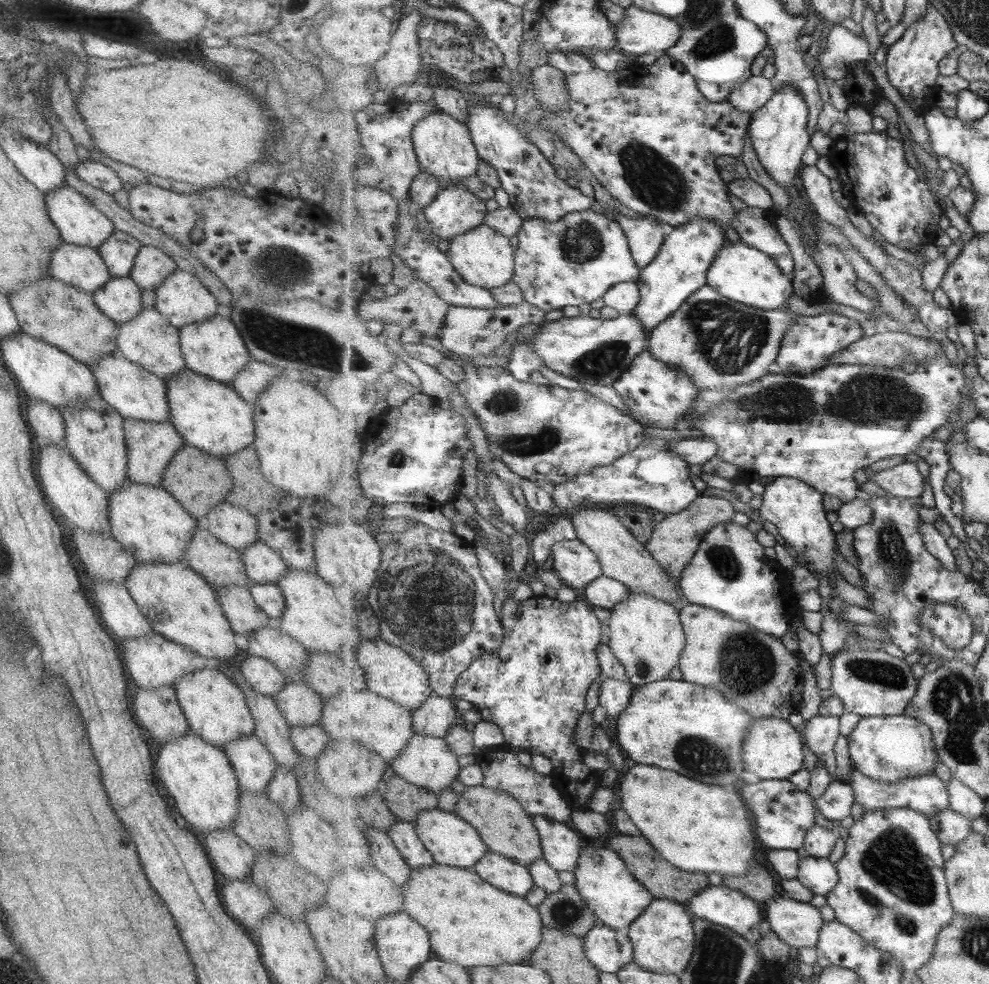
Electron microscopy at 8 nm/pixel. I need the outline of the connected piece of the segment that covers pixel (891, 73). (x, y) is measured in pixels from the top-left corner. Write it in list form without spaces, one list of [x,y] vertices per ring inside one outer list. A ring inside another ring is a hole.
[[[933,5],[925,17],[915,21],[904,32],[896,44],[893,44],[886,56],[886,73],[892,86],[909,103],[909,107],[920,115],[926,115],[937,108],[937,97],[941,91],[937,84],[940,75],[940,63],[947,55],[962,49],[947,19]]]

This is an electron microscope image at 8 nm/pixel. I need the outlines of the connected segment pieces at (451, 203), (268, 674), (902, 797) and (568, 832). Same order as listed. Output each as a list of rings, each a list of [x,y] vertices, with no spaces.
[[[461,185],[443,188],[437,199],[425,207],[427,222],[435,236],[448,241],[481,226],[487,213],[485,202]]]
[[[247,655],[241,662],[240,673],[255,692],[269,697],[279,692],[287,679],[271,662],[251,655]]]
[[[851,762],[851,765],[853,765],[853,774],[851,774],[851,776],[849,776],[849,778],[847,778],[847,780],[844,782],[847,782],[847,784],[853,787],[853,791],[855,791],[855,802],[861,804],[864,811],[875,811],[891,808],[909,808],[910,810],[924,813],[927,816],[933,816],[950,809],[950,796],[947,782],[942,782],[941,778],[938,778],[935,774],[907,778],[907,780],[903,780],[903,782],[897,782],[897,784],[887,784],[887,782],[873,780],[871,777],[865,776],[863,772],[859,772],[859,770],[855,768],[855,762]]]
[[[532,816],[542,836],[545,860],[558,870],[574,870],[581,856],[581,836],[567,822],[551,820],[545,816]]]

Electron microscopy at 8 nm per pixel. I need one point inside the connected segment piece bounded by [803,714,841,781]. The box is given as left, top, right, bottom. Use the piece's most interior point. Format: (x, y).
(821, 733)

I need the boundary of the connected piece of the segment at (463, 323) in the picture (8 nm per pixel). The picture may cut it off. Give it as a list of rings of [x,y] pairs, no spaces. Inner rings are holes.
[[[526,300],[518,305],[511,304],[497,309],[465,308],[461,305],[451,305],[445,316],[440,341],[442,346],[459,356],[479,356],[479,354],[489,356],[493,355],[493,352],[507,340],[509,334],[543,325],[545,316],[547,316],[547,312],[529,304]]]

